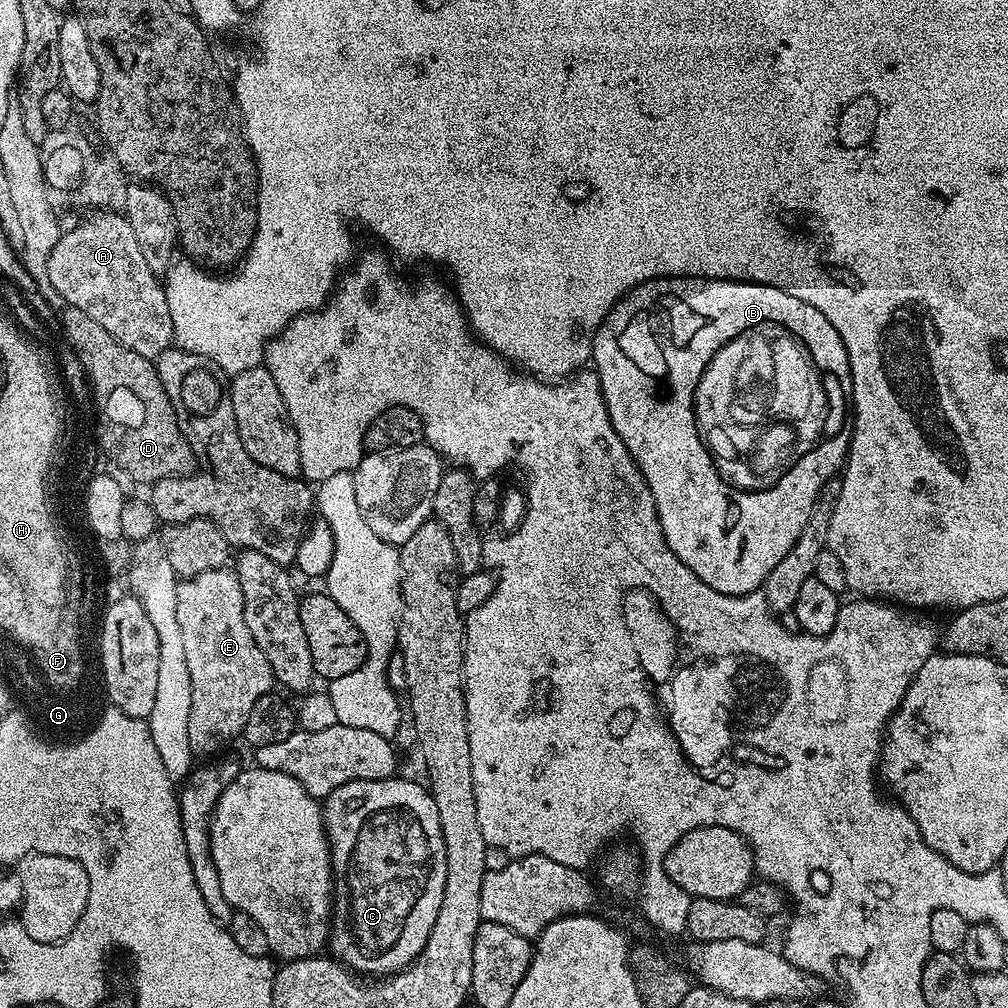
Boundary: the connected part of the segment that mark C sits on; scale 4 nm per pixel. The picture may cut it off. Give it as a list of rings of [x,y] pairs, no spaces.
[[[393,778],[391,780],[355,780],[354,782],[346,782],[342,786],[338,786],[338,790],[334,790],[329,796],[323,797],[322,807],[324,809],[324,829],[328,834],[328,844],[332,847],[332,923],[330,925],[330,952],[335,959],[339,960],[345,968],[353,973],[359,974],[364,978],[383,978],[393,976],[395,972],[400,972],[403,968],[408,967],[418,958],[418,954],[422,954],[422,950],[426,946],[426,942],[430,938],[430,930],[434,930],[434,921],[438,918],[438,910],[442,910],[442,890],[446,886],[446,846],[442,842],[442,826],[438,822],[438,806],[434,806],[434,798],[431,791],[423,783],[415,784],[412,780],[400,780],[401,778]]]

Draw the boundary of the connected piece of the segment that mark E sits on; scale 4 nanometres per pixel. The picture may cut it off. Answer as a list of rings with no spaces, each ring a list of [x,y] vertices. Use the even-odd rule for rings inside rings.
[[[225,566],[218,570],[206,570],[206,574],[189,576],[181,579],[176,585],[176,621],[182,630],[182,647],[186,649],[186,667],[190,669],[190,722],[188,723],[188,737],[190,738],[190,750],[193,757],[212,756],[215,752],[220,752],[235,736],[239,737],[246,726],[246,718],[250,718],[250,710],[254,710],[254,702],[262,698],[266,693],[273,691],[274,679],[270,668],[270,663],[266,660],[266,654],[258,648],[254,642],[253,635],[250,634],[249,627],[243,618],[243,598],[242,586],[236,577],[235,571],[231,567]]]

